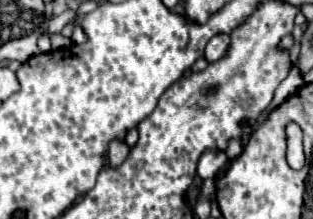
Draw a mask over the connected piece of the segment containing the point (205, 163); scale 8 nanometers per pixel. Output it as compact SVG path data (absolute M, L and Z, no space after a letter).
M205 151L197 163L197 175L201 179L213 179L227 161L229 159L223 151Z

